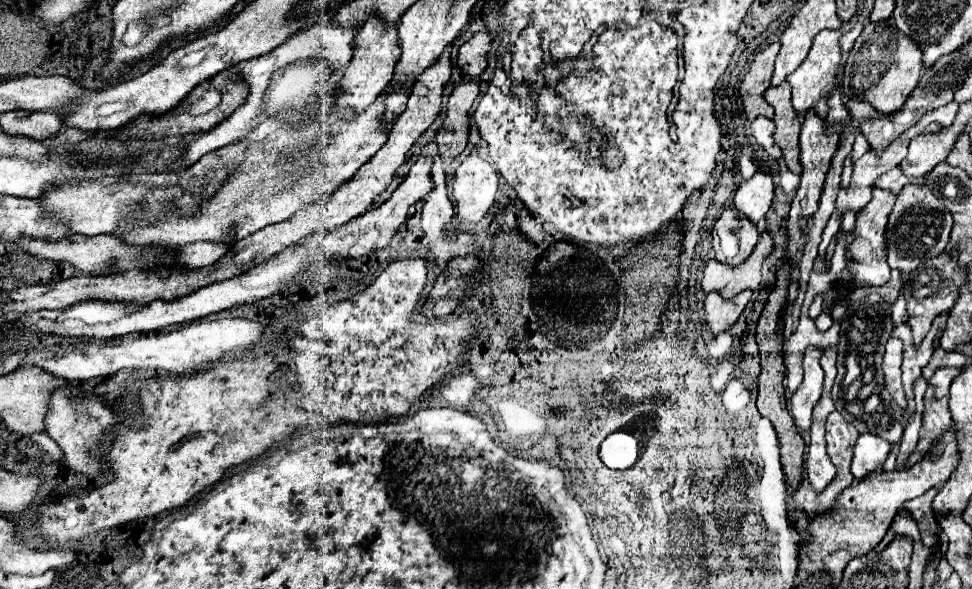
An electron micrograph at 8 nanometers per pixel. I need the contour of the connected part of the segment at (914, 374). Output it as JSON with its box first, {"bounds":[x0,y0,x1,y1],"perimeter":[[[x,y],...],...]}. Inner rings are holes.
{"bounds":[900,314,948,428],"perimeter":[[[940,314],[940,318],[936,318],[936,322],[932,324],[930,332],[926,334],[926,338],[922,340],[920,346],[910,346],[906,344],[904,348],[904,360],[902,360],[902,384],[904,384],[904,392],[906,392],[906,410],[900,418],[900,424],[904,428],[908,428],[910,424],[910,418],[914,414],[914,382],[918,378],[922,378],[922,372],[920,368],[924,364],[928,364],[932,352],[934,352],[934,340],[938,336],[938,332],[942,330],[942,326],[946,326],[946,320],[948,320],[948,314]]]}

